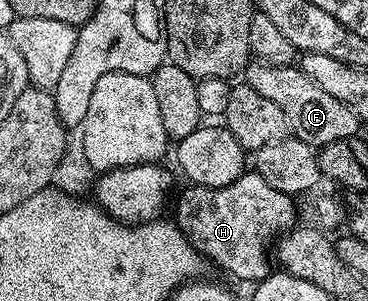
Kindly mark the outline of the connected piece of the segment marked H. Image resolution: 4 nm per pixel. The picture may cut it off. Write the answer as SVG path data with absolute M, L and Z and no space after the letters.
M255 171L243 172L230 185L206 187L193 184L187 188L178 199L174 221L194 246L203 256L242 281L259 283L266 279L272 271L268 241L273 242L296 221L293 196L273 189Z

